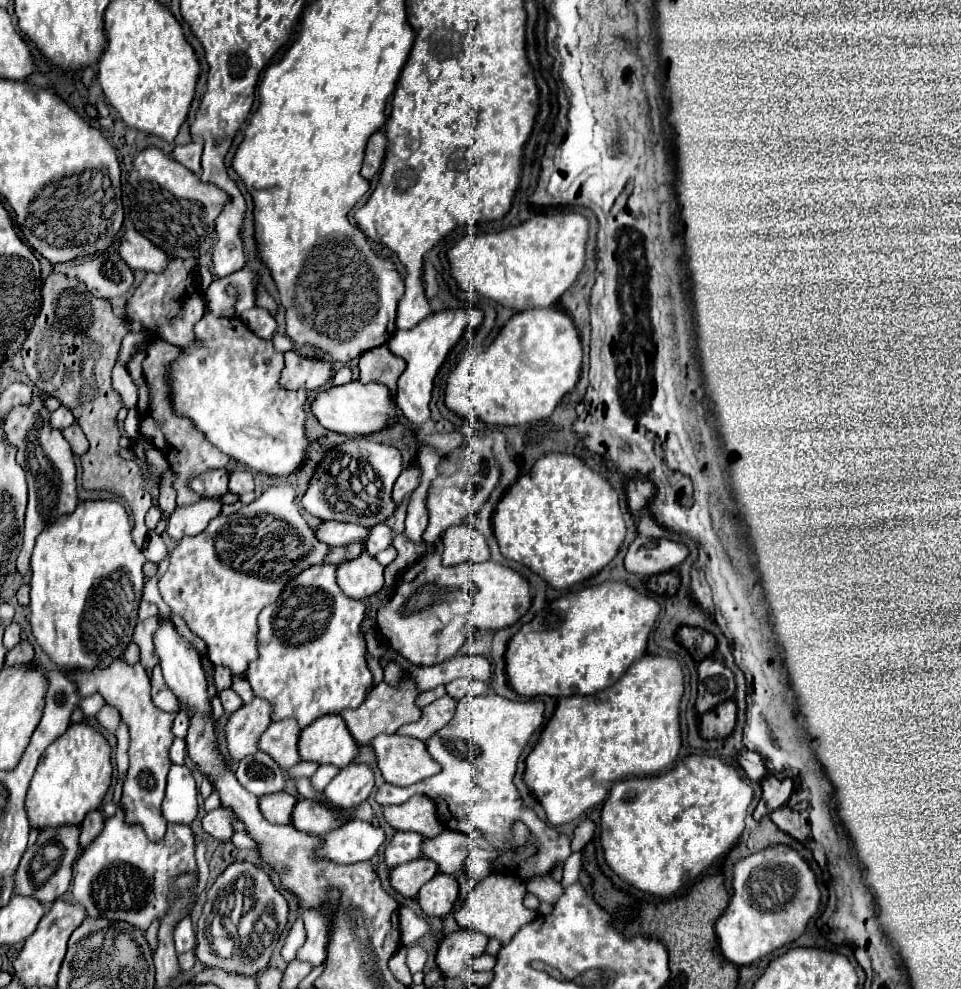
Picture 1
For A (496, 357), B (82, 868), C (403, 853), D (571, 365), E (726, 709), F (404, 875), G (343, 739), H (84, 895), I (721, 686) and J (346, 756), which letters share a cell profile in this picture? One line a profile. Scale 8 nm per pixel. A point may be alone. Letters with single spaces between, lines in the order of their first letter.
A D
B H
C
E
F
G J
I

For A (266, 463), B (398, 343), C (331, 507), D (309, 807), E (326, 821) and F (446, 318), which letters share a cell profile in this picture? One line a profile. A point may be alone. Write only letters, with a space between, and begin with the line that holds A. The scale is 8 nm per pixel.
A
B F
C
D E

